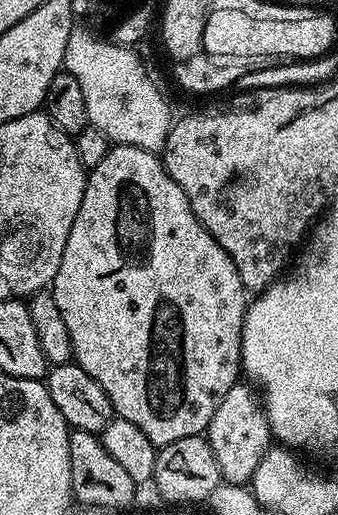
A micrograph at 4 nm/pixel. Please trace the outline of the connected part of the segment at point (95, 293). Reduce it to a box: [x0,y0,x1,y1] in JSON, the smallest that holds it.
[50,145,249,448]

